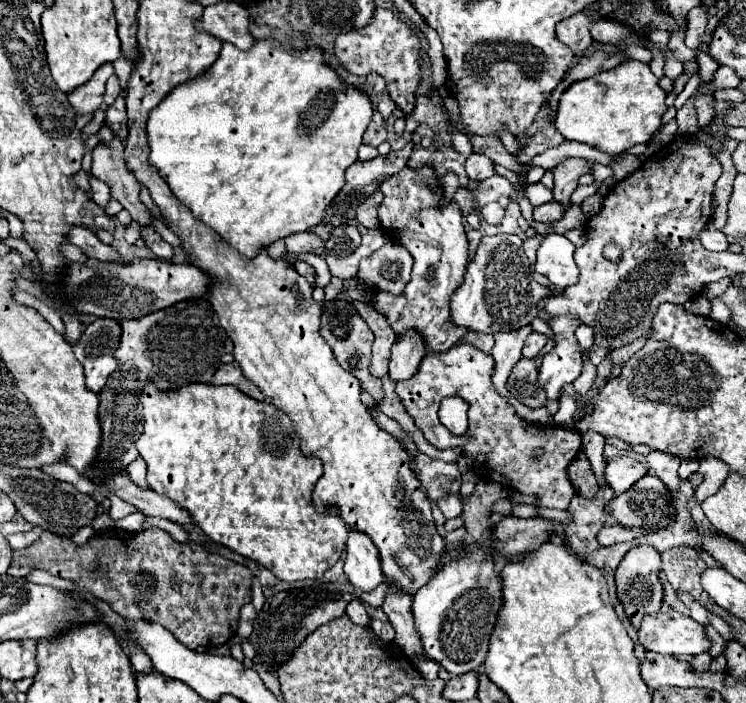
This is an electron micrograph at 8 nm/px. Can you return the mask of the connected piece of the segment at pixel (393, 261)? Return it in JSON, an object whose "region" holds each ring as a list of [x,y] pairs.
{"region":[[[389,241],[359,263],[357,277],[371,289],[383,289],[399,295],[411,279],[411,267],[411,253],[403,245],[395,245],[395,241]]]}

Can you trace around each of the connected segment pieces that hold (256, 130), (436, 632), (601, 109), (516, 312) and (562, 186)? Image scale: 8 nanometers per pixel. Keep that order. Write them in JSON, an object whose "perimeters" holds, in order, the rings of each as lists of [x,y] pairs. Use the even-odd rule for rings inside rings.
{"perimeters":[[[[255,41],[255,45],[249,51],[239,51],[237,47],[231,47],[231,43],[223,43],[219,51],[219,59],[199,77],[191,79],[191,83],[183,83],[181,87],[175,87],[163,103],[159,103],[151,113],[147,121],[147,141],[149,141],[149,163],[159,171],[159,175],[165,179],[173,195],[191,209],[193,217],[209,225],[213,231],[217,231],[231,247],[235,247],[245,257],[257,255],[261,249],[267,249],[271,243],[285,239],[293,233],[311,231],[317,223],[321,223],[327,207],[335,199],[335,195],[341,191],[345,183],[345,171],[357,161],[357,151],[361,147],[361,137],[373,117],[373,105],[367,99],[367,95],[347,83],[343,83],[337,73],[325,63],[323,51],[315,47],[315,43],[309,49],[285,49],[281,45],[269,47],[267,41]]],[[[467,543],[467,549],[463,559],[455,559],[451,567],[443,567],[443,571],[413,597],[413,615],[423,649],[451,675],[477,671],[483,665],[499,607],[503,607],[503,587],[495,573],[493,559],[487,559],[487,553],[477,543]]],[[[627,59],[591,79],[573,83],[561,95],[555,127],[567,141],[579,141],[603,153],[619,155],[633,145],[649,143],[667,111],[665,97],[667,93],[659,87],[649,65]]],[[[517,235],[483,237],[477,255],[467,265],[463,285],[451,297],[451,323],[477,333],[515,331],[525,327],[537,315],[537,303],[547,291],[537,283],[523,253],[523,241]]],[[[565,159],[557,167],[551,169],[553,179],[555,179],[555,189],[553,189],[553,199],[559,201],[565,209],[569,207],[569,197],[577,187],[577,181],[581,175],[591,173],[591,165],[585,159]]]]}

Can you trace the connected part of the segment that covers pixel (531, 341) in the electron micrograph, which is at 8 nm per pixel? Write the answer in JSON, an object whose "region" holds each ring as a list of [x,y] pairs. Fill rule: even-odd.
{"region":[[[531,333],[531,337],[527,337],[525,347],[523,347],[523,357],[527,359],[535,359],[539,355],[539,351],[545,347],[547,339],[541,333]]]}

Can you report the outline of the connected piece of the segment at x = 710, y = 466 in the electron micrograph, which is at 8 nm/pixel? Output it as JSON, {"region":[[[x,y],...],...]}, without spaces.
{"region":[[[703,459],[699,471],[705,475],[705,479],[695,489],[695,501],[697,503],[703,503],[707,497],[711,497],[711,495],[715,495],[719,491],[719,487],[725,483],[729,471],[721,463],[721,459]]]}

